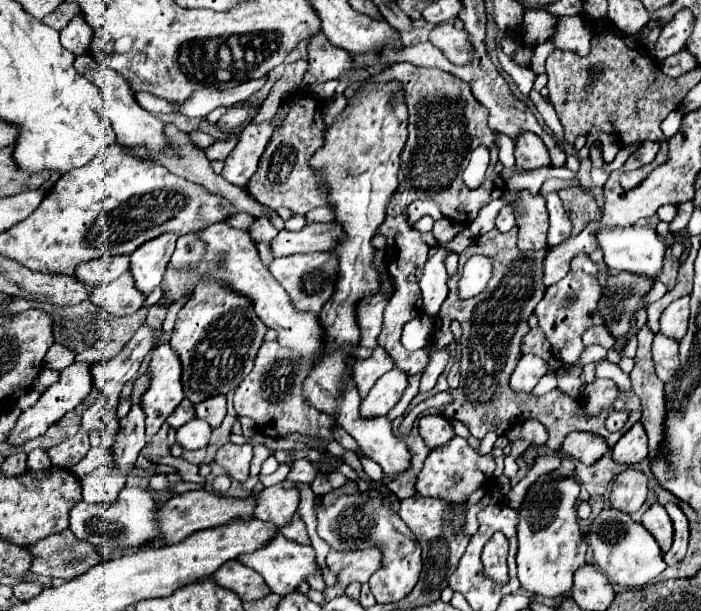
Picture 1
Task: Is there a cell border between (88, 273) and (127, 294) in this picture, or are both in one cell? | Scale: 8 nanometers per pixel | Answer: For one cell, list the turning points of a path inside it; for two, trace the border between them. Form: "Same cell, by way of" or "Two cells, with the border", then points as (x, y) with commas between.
Two cells, with the border (93, 289), (99, 288), (99, 285), (110, 284), (110, 282), (117, 280), (120, 276), (123, 276), (127, 271), (129, 271)

